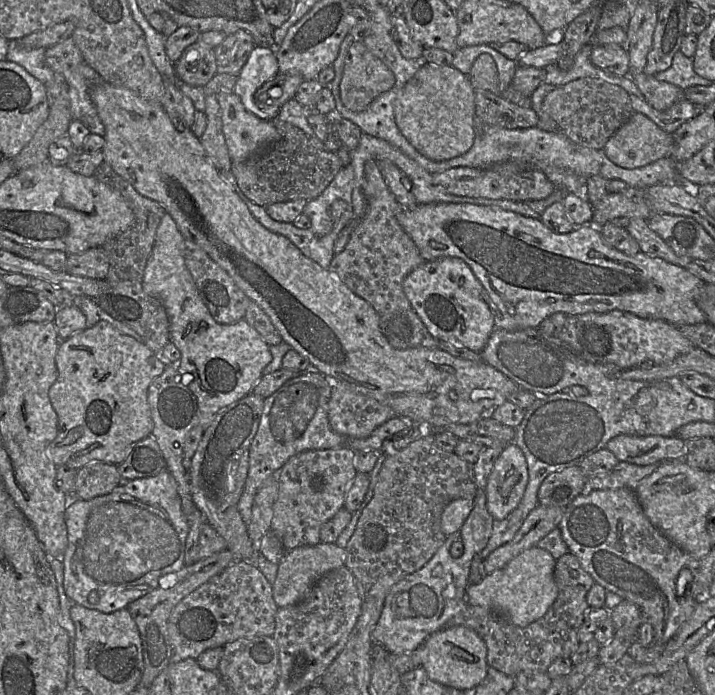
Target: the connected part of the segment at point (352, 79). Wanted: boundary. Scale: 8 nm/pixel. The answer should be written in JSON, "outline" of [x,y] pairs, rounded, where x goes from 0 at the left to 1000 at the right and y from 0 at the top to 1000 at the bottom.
{"outline":[[[502,58],[487,71],[476,118],[480,151],[494,161],[510,158],[552,118],[548,102]]]}

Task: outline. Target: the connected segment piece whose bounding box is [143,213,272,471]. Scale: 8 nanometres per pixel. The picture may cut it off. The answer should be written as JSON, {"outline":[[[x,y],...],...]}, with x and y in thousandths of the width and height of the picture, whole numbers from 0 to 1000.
{"outline":[[[231,306],[220,328],[215,354],[201,388],[200,417],[222,430],[229,439],[238,462],[238,489],[253,508],[250,534],[253,538],[263,537],[270,541],[263,557],[276,573],[277,596],[276,609],[263,623],[256,646],[256,671],[263,678],[284,623],[295,612],[303,594],[310,587],[352,565],[354,558],[368,541],[369,529],[379,519],[380,511],[376,496],[343,459],[324,466],[310,466],[297,456],[259,380],[257,345],[241,311]]]}

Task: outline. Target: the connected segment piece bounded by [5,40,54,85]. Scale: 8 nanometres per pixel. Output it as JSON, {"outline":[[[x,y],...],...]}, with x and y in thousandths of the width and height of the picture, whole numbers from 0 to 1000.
{"outline":[[[15,58],[7,86],[31,95],[41,106],[66,122],[74,117],[76,102],[66,94],[63,76],[63,69],[31,71],[22,58]]]}

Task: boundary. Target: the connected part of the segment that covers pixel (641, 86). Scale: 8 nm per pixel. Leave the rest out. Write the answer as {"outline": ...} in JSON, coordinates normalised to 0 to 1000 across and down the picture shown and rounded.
{"outline":[[[902,104],[883,109],[903,147],[915,157],[929,160],[955,141],[955,129],[943,121],[922,117]]]}

